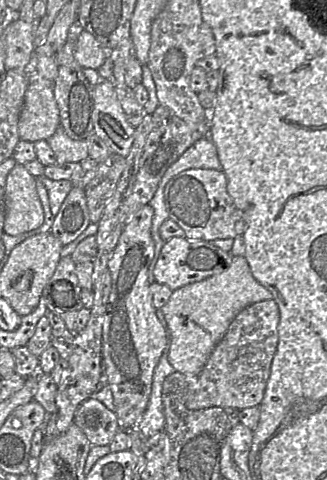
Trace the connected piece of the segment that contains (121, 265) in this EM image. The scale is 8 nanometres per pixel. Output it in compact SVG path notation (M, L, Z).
M146 204L126 223L108 262L111 276L102 323L102 381L113 394L115 413L121 427L135 427L149 401L153 375L164 351L166 330L153 305L148 269L154 257L151 228L154 210Z

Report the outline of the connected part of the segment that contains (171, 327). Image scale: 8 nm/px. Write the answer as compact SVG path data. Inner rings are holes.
M233 256L230 266L219 274L176 289L168 302L159 309L163 313L170 334L168 356L170 364L175 371L199 375L215 347L224 338L235 317L247 306L272 298L272 293L255 279L244 256Z

